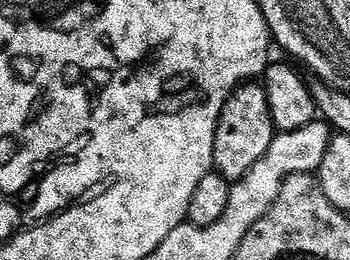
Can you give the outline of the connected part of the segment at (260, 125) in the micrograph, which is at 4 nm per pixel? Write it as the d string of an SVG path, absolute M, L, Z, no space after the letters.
M260 84L240 86L229 99L220 123L216 126L214 156L212 157L215 173L220 173L228 184L240 181L262 160L262 156L266 156L277 133L277 128L272 123L267 89Z

